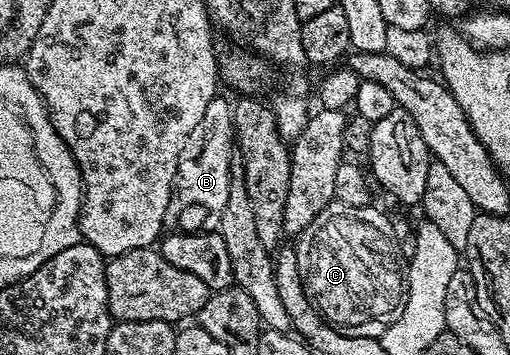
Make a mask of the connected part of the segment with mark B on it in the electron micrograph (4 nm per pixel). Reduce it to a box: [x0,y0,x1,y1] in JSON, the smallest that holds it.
[167,94,235,232]

